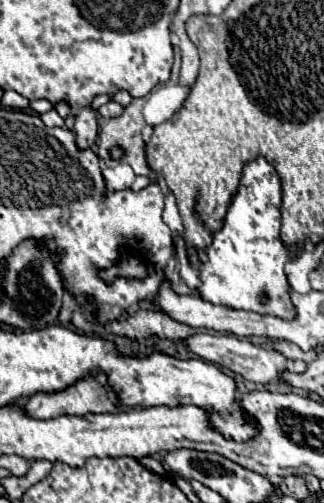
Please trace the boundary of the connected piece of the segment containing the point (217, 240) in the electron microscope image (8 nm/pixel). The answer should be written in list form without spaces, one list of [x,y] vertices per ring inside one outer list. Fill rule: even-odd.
[[[256,158],[244,166],[238,192],[224,218],[224,228],[214,234],[206,250],[208,262],[200,264],[200,296],[212,304],[224,304],[238,310],[254,310],[260,314],[294,318],[290,288],[284,274],[284,264],[290,260],[290,250],[280,240],[280,178],[266,158]],[[262,294],[268,298],[262,302]]]

